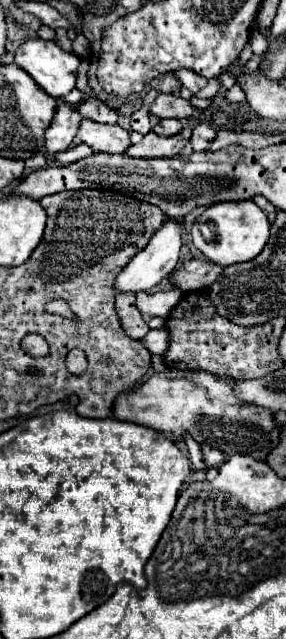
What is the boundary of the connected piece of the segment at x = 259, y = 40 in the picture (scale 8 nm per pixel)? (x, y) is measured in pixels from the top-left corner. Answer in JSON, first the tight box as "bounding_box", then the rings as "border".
{"bounding_box":[250,30,268,55],"border":[[[254,30],[251,33],[250,45],[251,45],[253,54],[261,55],[268,48],[268,40],[264,35]]]}

